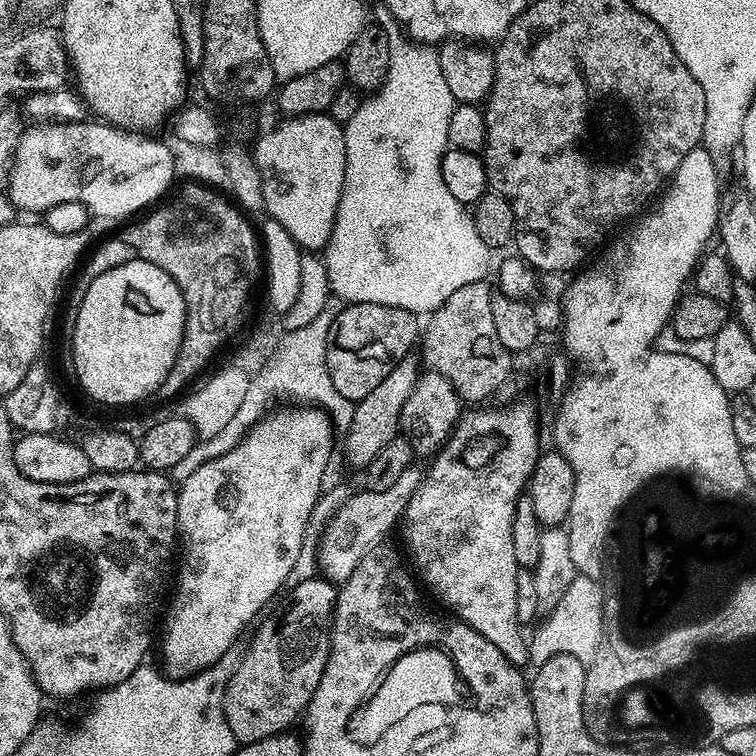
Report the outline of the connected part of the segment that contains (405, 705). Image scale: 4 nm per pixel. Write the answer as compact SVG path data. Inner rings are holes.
M416 648L388 667L388 673L377 684L376 691L353 714L349 743L358 746L358 750L366 750L366 746L376 736L380 736L390 724L400 720L412 708L432 702L456 702L463 697L464 684L460 678L460 671L454 666L448 653L440 648Z

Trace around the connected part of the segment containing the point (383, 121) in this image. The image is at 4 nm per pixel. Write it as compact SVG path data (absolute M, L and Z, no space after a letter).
M391 18L385 19L382 25L389 36L389 70L383 84L358 106L357 113L343 125L346 142L346 178L342 186L342 198L338 204L334 230L330 234L328 244L322 250L322 259L328 271L332 295L339 296L341 301L350 304L374 302L382 306L398 306L417 314L431 314L442 306L442 302L446 302L446 298L450 298L450 294L454 294L454 290L459 290L462 286L470 286L470 282L485 279L489 275L488 267L493 267L494 252L486 246L486 242L482 242L482 238L478 238L478 230L472 221L471 211L462 202L458 202L458 198L450 194L446 182L442 182L442 158L450 147L448 142L450 114L458 102L450 94L450 86L446 86L446 78L442 78L442 66L437 49L408 39L400 25Z

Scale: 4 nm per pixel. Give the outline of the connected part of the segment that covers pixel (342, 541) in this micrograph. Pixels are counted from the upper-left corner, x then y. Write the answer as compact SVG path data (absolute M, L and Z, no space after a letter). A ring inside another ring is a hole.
M405 483L395 484L386 490L370 492L360 490L357 496L343 501L336 509L331 520L327 521L323 529L324 545L318 548L318 572L323 579L332 581L339 586L354 574L358 562L372 548L379 548L385 543L384 535L392 527L401 523L406 506L410 502L412 493Z

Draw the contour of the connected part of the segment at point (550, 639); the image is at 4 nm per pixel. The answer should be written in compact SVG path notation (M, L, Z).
M578 574L558 606L549 609L539 624L534 637L530 636L528 640L529 661L535 667L540 667L550 658L560 655L572 656L586 666L591 664L597 654L597 646L604 636L604 593L599 581Z

